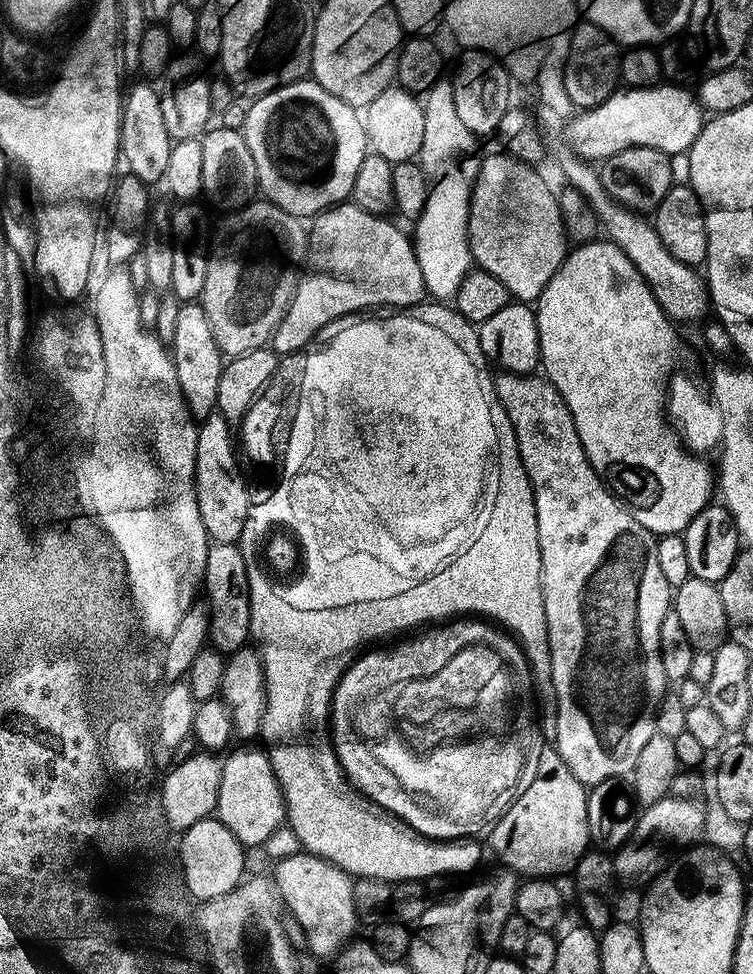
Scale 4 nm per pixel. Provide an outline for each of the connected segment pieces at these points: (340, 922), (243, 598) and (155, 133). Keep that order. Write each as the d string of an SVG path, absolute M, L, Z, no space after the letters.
M301 850L292 857L275 861L276 876L274 883L280 891L285 909L292 911L294 919L300 923L308 948L313 957L335 957L336 953L353 939L358 917L354 906L353 877L334 866L329 860L312 856Z
M213 543L208 550L204 575L203 591L208 591L206 603L210 609L208 624L211 647L224 654L231 654L249 643L250 633L250 594L248 593L248 567L236 544Z
M136 84L132 90L125 95L120 122L120 153L121 159L125 160L128 168L127 171L134 177L138 178L143 184L149 186L159 185L165 176L167 162L170 158L170 150L172 149L172 141L164 127L164 119L162 119L162 108L159 91L148 84Z

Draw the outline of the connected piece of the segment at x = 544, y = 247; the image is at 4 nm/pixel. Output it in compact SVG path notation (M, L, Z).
M497 150L493 156L484 156L476 180L472 184L472 197L468 211L468 248L472 251L475 267L488 271L506 286L520 302L535 302L542 290L554 278L558 266L566 255L564 223L557 193L535 172L531 163L515 160L513 156Z

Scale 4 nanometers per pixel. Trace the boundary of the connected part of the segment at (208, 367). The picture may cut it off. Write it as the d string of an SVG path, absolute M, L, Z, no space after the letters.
M199 302L181 303L178 318L174 322L174 338L170 342L172 361L178 374L178 386L188 411L197 421L205 420L216 412L218 398L218 378L226 363L218 342L214 342L214 330L206 322L206 310Z

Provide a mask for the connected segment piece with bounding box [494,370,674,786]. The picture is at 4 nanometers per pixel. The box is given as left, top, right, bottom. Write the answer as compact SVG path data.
M503 370L495 373L494 391L498 402L502 402L502 410L506 410L506 418L510 418L510 426L516 435L516 445L528 475L528 481L534 494L534 510L538 514L538 546L542 554L542 598L546 610L546 626L550 638L550 662L552 663L552 681L556 691L558 726L554 729L554 747L562 754L562 762L570 766L570 774L578 778L585 786L601 784L610 778L627 777L636 768L638 754L646 746L646 741L656 733L656 711L660 700L666 693L666 681L662 670L662 658L658 646L658 630L662 630L662 618L672 606L674 590L662 575L658 566L657 537L642 522L638 522L636 513L601 480L599 474L590 466L586 458L586 450L582 446L582 438L578 438L578 426L574 426L574 414L570 414L570 406L558 394L558 390L543 374L523 376L517 372Z

